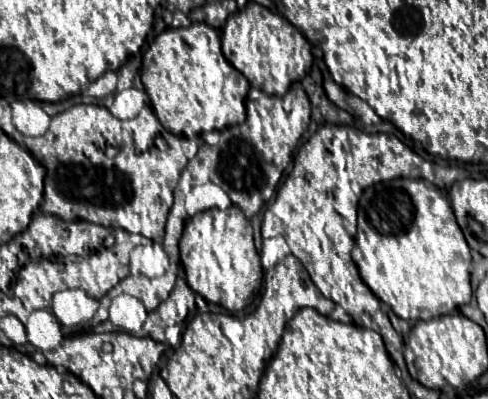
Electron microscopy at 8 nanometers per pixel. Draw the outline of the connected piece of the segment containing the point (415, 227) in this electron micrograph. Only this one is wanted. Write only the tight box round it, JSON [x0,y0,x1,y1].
[353,179,471,321]

